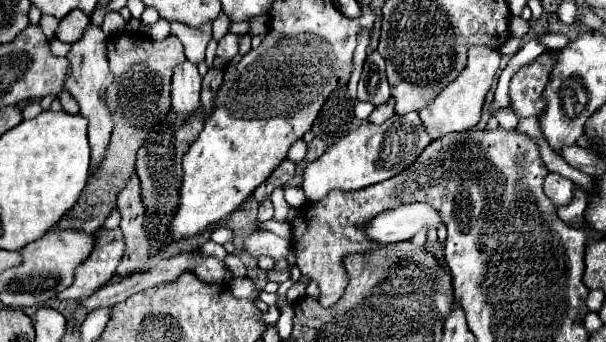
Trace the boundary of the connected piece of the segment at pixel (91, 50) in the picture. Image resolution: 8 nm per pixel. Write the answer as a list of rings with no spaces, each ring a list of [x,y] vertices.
[[[90,21],[88,27],[84,29],[82,37],[76,43],[72,43],[66,59],[70,63],[70,69],[66,73],[66,91],[78,101],[80,115],[90,121],[88,139],[90,139],[90,147],[92,147],[92,169],[96,169],[98,163],[104,157],[104,151],[106,151],[106,145],[108,145],[108,137],[112,133],[110,111],[108,111],[108,107],[104,103],[104,93],[106,93],[108,85],[112,83],[112,73],[108,69],[106,35],[102,33],[102,29]]]

